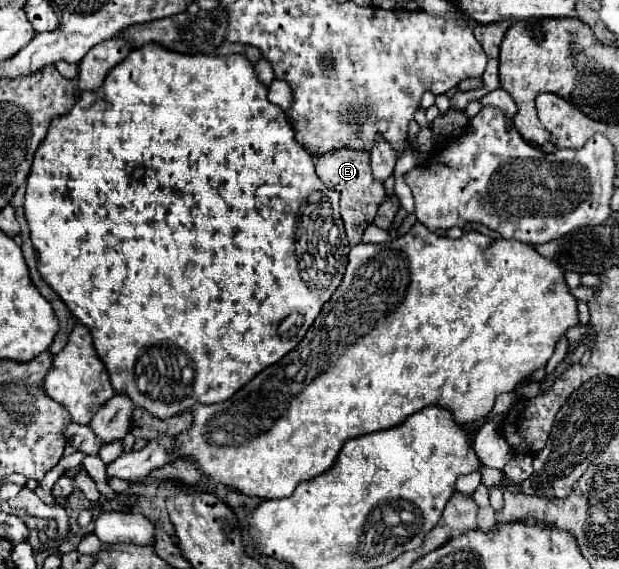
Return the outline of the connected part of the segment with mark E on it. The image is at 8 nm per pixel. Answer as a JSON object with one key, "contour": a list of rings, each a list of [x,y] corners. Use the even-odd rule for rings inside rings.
{"contour":[[[335,151],[335,153],[329,153],[329,155],[315,157],[315,167],[317,167],[319,179],[327,187],[335,189],[341,195],[341,217],[343,217],[343,223],[345,223],[349,243],[351,245],[361,243],[363,231],[367,229],[367,225],[373,223],[373,219],[377,215],[377,207],[385,199],[383,183],[375,181],[373,175],[371,175],[369,155],[365,155],[363,151]]]}

